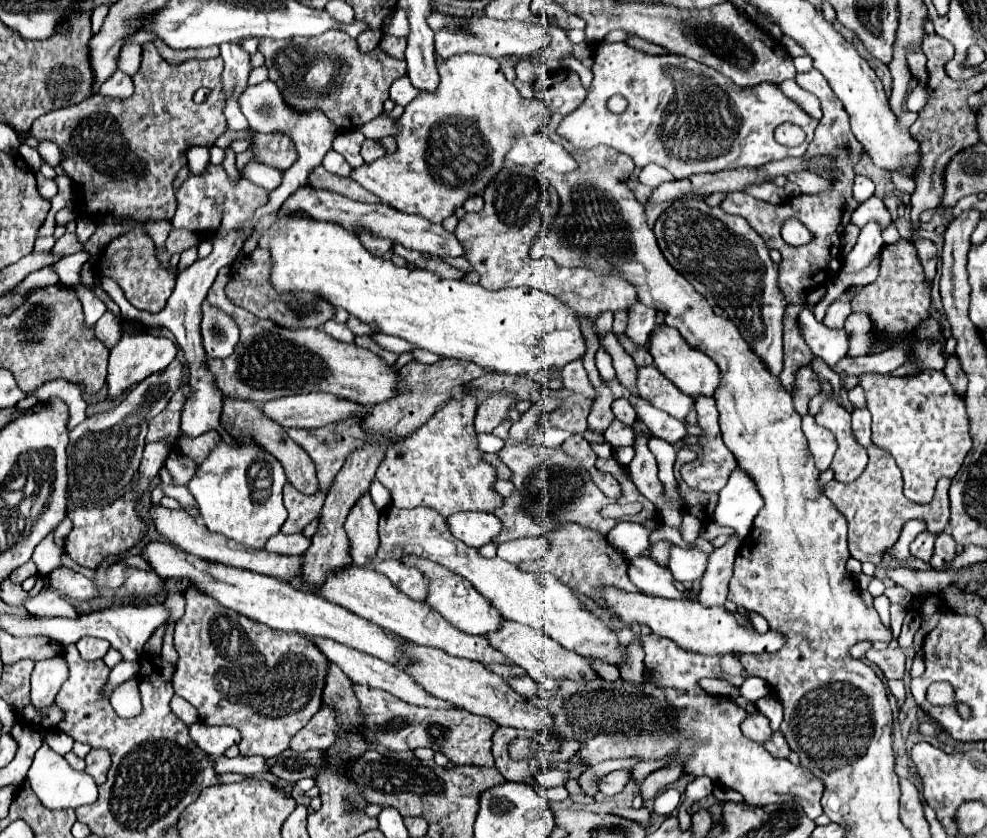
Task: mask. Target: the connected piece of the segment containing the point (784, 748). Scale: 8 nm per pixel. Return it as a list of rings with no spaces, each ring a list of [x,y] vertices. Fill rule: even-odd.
[[[781,731],[773,733],[771,741],[765,743],[765,749],[767,749],[773,757],[789,757],[789,755],[791,755],[791,749],[789,749],[789,745],[787,745],[787,741],[785,741],[785,737],[783,737]]]

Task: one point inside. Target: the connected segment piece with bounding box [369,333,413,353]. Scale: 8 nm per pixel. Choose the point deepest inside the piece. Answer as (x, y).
(394, 344)

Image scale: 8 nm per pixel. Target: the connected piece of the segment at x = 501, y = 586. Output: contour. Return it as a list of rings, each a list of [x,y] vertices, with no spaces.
[[[387,507],[381,511],[379,519],[379,551],[377,559],[399,559],[405,553],[425,557],[429,561],[435,561],[443,567],[447,567],[451,573],[457,573],[471,581],[471,585],[489,601],[505,619],[513,619],[517,623],[529,625],[563,647],[577,651],[579,655],[597,657],[601,661],[619,665],[625,657],[625,647],[619,645],[615,633],[605,627],[601,619],[597,619],[593,613],[589,613],[581,601],[573,595],[573,591],[563,585],[555,575],[551,573],[527,573],[517,569],[515,565],[493,557],[483,557],[477,549],[467,547],[461,543],[449,529],[449,523],[445,517],[437,515],[431,507],[415,507],[415,509],[397,509]]]

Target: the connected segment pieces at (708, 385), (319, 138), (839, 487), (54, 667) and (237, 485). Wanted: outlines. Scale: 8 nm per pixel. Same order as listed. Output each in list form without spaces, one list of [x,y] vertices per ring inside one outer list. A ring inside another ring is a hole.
[[[659,325],[649,337],[649,353],[653,355],[653,361],[657,369],[673,381],[683,393],[695,397],[695,395],[713,395],[719,383],[719,367],[715,361],[711,361],[703,351],[697,351],[687,345],[687,341],[675,331],[675,327],[669,325]]]
[[[263,81],[259,85],[253,85],[245,91],[243,95],[243,101],[241,101],[241,111],[243,115],[247,117],[249,121],[249,127],[257,133],[281,133],[281,135],[287,135],[295,147],[297,147],[297,153],[299,153],[299,159],[295,161],[293,167],[289,167],[285,173],[283,173],[283,183],[273,189],[269,193],[269,203],[261,209],[257,209],[257,215],[253,217],[253,223],[257,219],[261,219],[261,215],[267,215],[267,213],[275,213],[283,203],[285,199],[297,191],[297,187],[305,185],[307,183],[307,175],[313,167],[321,165],[325,153],[331,149],[331,143],[337,135],[343,133],[341,127],[337,127],[321,109],[313,109],[313,111],[297,111],[293,109],[291,105],[287,105],[287,101],[283,99],[281,91],[277,89],[277,85],[273,81]]]
[[[871,445],[869,447],[869,465],[867,469],[861,473],[859,479],[855,479],[853,483],[837,483],[837,481],[829,481],[829,495],[835,495],[835,507],[845,515],[847,523],[849,523],[849,553],[851,557],[859,559],[861,563],[871,561],[875,565],[881,563],[881,551],[885,551],[887,547],[891,547],[903,525],[909,519],[921,519],[925,521],[925,531],[931,531],[933,535],[939,535],[947,521],[949,521],[949,491],[951,479],[943,477],[937,481],[937,489],[935,489],[935,497],[931,503],[927,505],[917,505],[913,501],[909,501],[903,495],[903,475],[901,469],[897,467],[895,459],[887,453],[881,451],[879,447]]]
[[[65,655],[57,659],[37,661],[31,673],[31,703],[35,709],[45,709],[55,703],[61,683],[67,679]]]
[[[221,441],[197,467],[187,489],[195,497],[209,531],[221,533],[235,543],[245,543],[251,549],[263,549],[267,539],[279,533],[277,525],[283,525],[287,519],[287,511],[283,507],[285,483],[287,477],[281,463],[277,463],[269,453],[249,443],[231,447]]]

